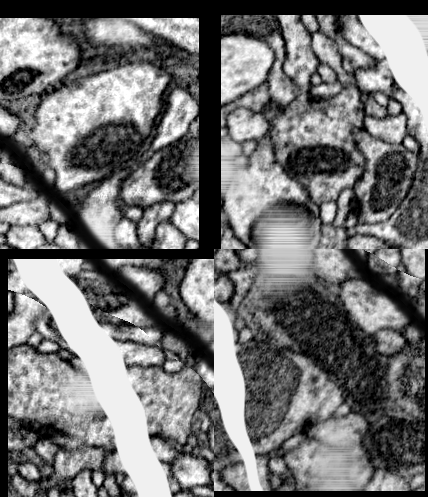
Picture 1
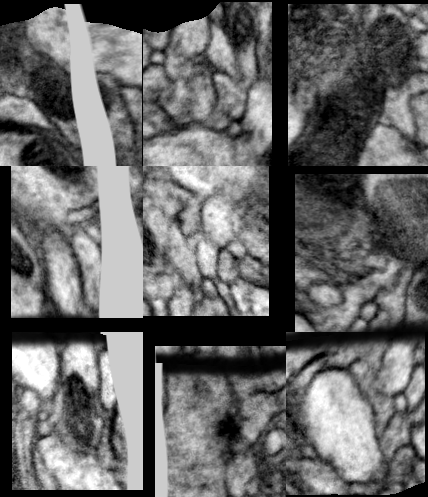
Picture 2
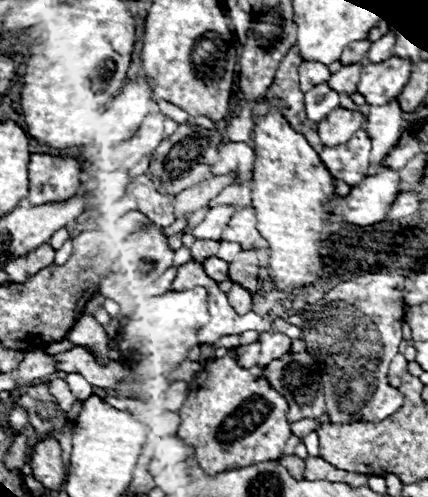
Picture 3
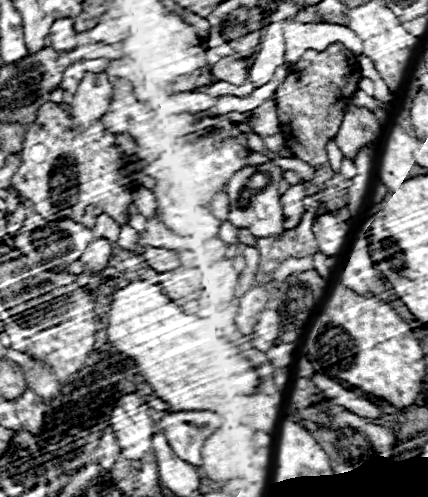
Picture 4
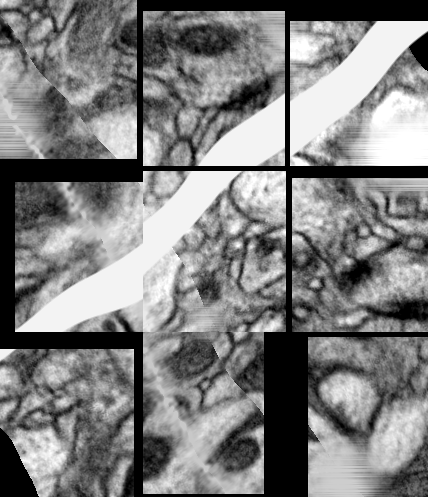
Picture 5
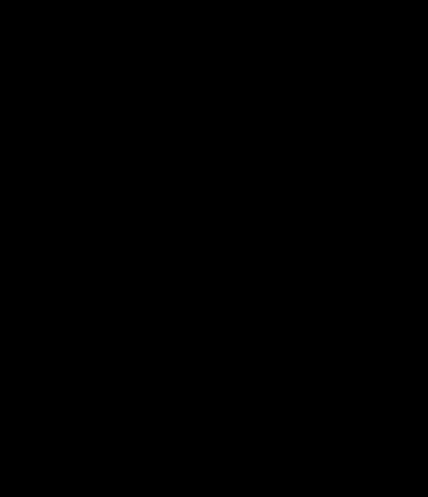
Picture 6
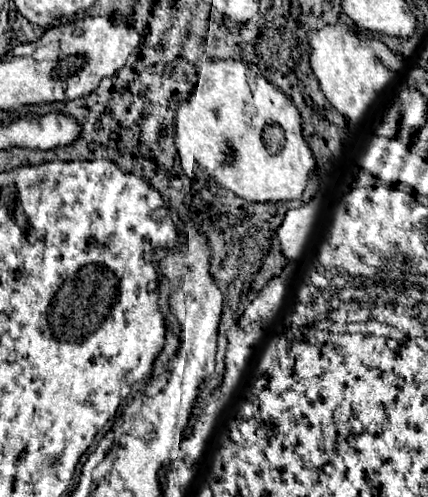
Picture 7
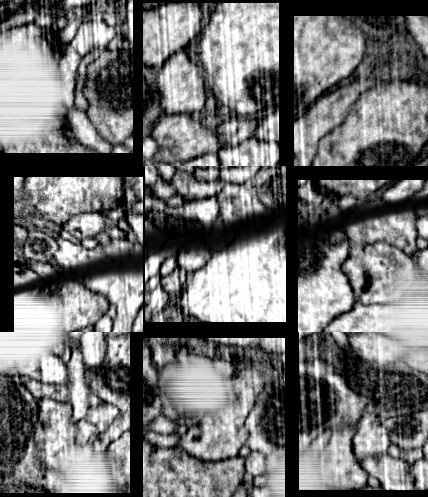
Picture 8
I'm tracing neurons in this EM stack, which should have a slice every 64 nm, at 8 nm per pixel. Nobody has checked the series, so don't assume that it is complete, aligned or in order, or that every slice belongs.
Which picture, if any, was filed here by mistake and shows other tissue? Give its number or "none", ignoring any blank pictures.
7

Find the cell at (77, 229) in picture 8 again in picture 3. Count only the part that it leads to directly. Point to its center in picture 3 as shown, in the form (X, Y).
(87, 331)

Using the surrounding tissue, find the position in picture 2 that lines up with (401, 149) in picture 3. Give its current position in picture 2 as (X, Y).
(246, 51)

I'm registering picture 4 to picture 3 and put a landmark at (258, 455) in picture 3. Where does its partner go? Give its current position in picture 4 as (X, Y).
(28, 158)

